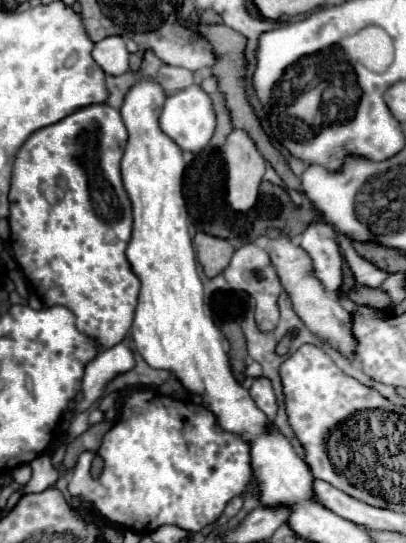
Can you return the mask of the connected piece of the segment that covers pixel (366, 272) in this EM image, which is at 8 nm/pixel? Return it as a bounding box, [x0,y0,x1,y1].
[344,247,388,289]

